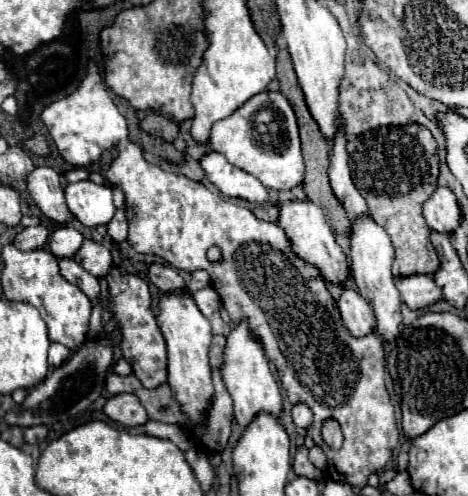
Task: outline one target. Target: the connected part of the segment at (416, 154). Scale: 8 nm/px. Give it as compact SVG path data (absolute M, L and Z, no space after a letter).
M406 124L360 134L348 140L348 166L356 188L370 206L374 222L382 226L392 240L396 250L394 276L434 274L440 262L430 244L430 228L422 216L422 204L436 190L438 180L438 144L432 132L420 124Z

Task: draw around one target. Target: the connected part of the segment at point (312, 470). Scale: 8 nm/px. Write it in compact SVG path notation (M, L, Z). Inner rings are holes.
M298 446L294 460L292 460L292 468L298 476L306 476L312 480L320 480L322 478L322 470L318 470L314 464L310 464L308 460L308 448L306 446Z

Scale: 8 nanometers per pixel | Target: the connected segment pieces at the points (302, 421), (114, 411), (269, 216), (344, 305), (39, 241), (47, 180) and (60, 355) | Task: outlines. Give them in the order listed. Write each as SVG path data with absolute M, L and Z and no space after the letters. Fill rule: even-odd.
M294 404L292 406L292 418L298 428L308 428L312 424L312 410L306 404Z
M134 394L110 396L106 406L104 406L104 414L110 416L112 420L116 420L118 424L132 426L132 428L148 422L148 414Z
M258 206L252 210L256 214L256 218L266 220L266 222L278 222L278 206Z
M350 288L342 290L342 296L338 300L338 310L344 326L350 330L352 336L366 336L374 332L376 328L374 312L356 290Z
M30 226L30 228L22 228L16 238L12 240L12 244L18 250L36 250L36 248L44 248L44 244L48 242L48 230L44 226Z
M48 166L36 168L32 174L28 174L26 184L34 204L42 210L42 214L46 214L46 218L58 224L64 224L72 218L72 212L64 202L64 188L60 182L60 174L56 174L52 168Z
M56 342L50 344L50 366L54 366L54 368L62 366L68 360L68 356L70 356L70 350L66 346L56 344Z

